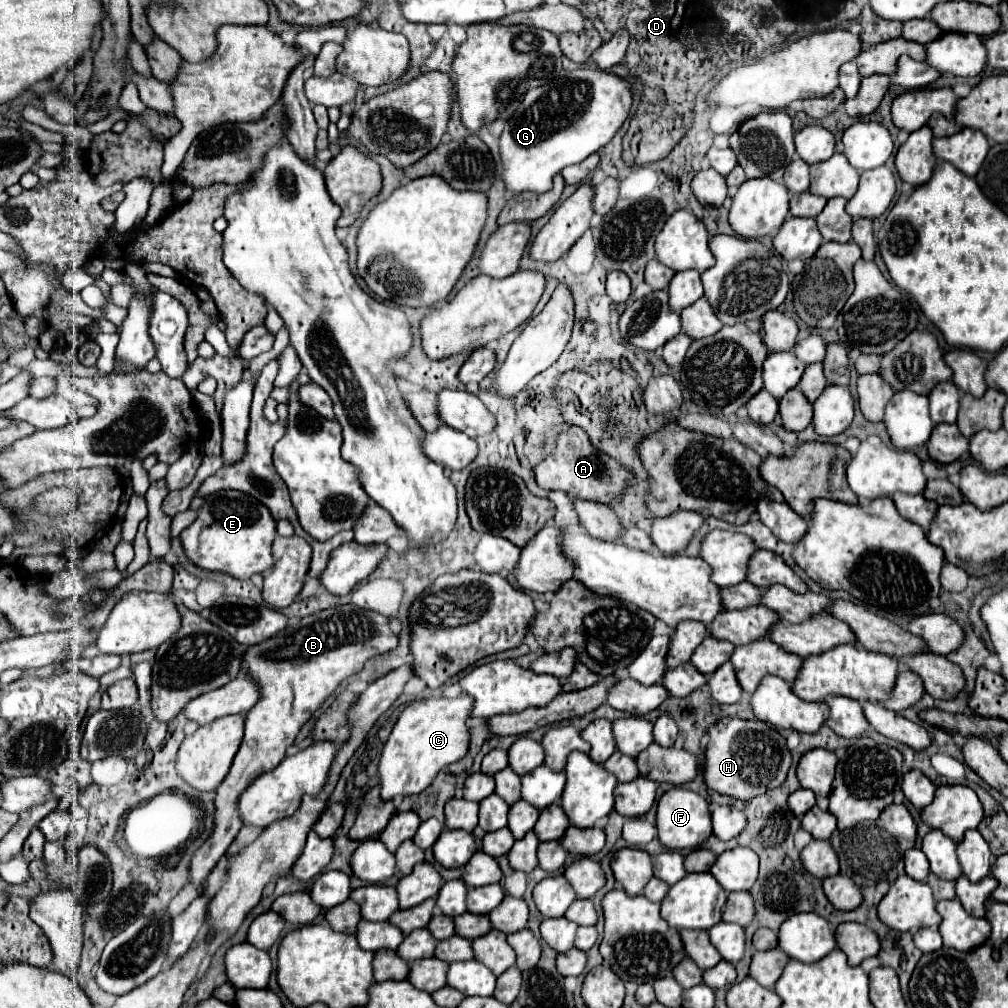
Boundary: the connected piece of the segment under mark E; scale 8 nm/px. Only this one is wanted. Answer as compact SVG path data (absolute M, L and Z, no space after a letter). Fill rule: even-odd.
M216 491L204 499L194 523L180 533L180 543L192 565L206 571L226 573L234 579L250 579L254 573L264 573L268 567L274 565L270 551L274 537L276 537L276 521L260 501L240 491Z

